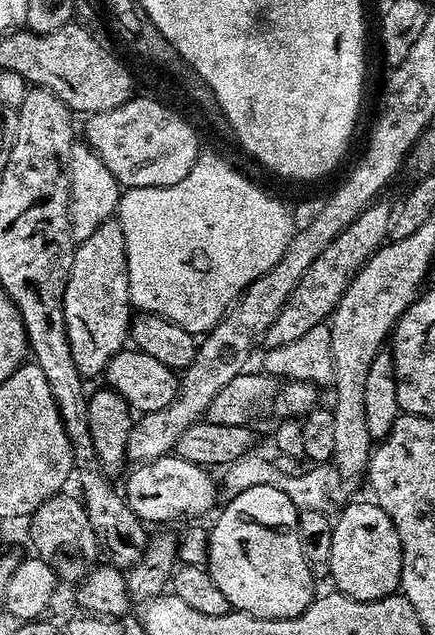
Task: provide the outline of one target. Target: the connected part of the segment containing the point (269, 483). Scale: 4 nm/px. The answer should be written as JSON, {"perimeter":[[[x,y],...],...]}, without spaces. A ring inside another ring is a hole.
{"perimeter":[[[251,452],[241,457],[240,460],[234,461],[223,474],[225,474],[224,484],[229,499],[235,498],[240,492],[246,492],[248,488],[254,486],[276,487],[292,500],[300,512],[318,511],[331,516],[339,513],[349,499],[345,488],[346,480],[340,476],[339,470],[332,462],[317,463],[296,477],[280,471],[280,468],[275,466],[273,459],[264,458],[258,455],[258,452]]]}

